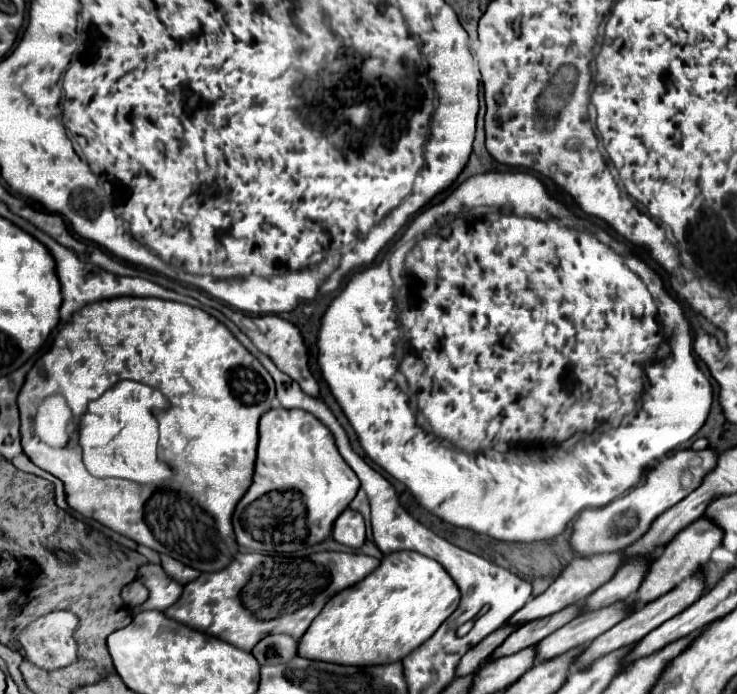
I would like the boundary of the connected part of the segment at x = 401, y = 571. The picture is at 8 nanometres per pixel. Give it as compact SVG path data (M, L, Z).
M411 550L391 552L383 556L379 568L375 568L369 576L365 576L355 586L341 590L325 604L319 616L311 622L311 628L299 640L297 652L299 656L311 660L325 660L325 662L353 664L353 666L389 664L393 660L403 660L411 650L415 650L419 644L431 638L435 630L455 612L457 606L459 606L459 588L439 562Z

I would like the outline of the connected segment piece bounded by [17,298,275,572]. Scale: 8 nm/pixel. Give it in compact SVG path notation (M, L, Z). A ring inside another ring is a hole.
M111 298L97 304L87 304L85 308L77 310L69 324L63 328L66 323L54 329L63 329L57 338L52 337L49 345L43 344L39 348L37 362L29 370L27 380L19 392L17 404L21 412L23 452L33 464L63 482L67 504L85 518L95 518L103 526L131 538L133 542L143 544L159 554L167 554L199 572L217 572L225 568L229 560L233 560L233 556L239 552L231 516L237 502L251 486L257 454L257 426L263 412L271 410L271 402L275 398L273 378L261 366L261 362L251 352L247 352L243 344L227 330L225 324L221 324L201 308L187 304L161 298ZM39 364L57 364L57 370ZM119 380L135 380L153 386L161 390L171 402L171 408L167 412L157 412L161 434L159 456L161 460L167 460L175 470L175 478L169 484L139 488L139 484L133 484L129 480L97 480L89 476L81 462L77 432L79 418L85 412L89 400L99 398L105 390L109 390L109 386L113 386L113 382ZM53 394L61 394L72 412L72 420L67 429L70 440L63 448L53 448L39 440L39 436L35 434L37 408L45 400L45 396L49 398Z

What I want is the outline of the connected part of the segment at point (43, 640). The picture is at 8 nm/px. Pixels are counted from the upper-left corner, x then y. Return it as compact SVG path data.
M57 610L31 622L21 634L19 642L27 654L27 660L43 670L55 670L61 666L69 666L77 660L77 644L73 634L77 630L77 618L69 610Z

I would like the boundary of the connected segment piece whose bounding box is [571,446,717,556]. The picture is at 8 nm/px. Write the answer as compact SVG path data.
M705 448L705 450L677 450L671 456L665 456L659 460L653 468L645 474L645 484L637 484L629 490L629 494L613 500L611 504L595 510L583 510L573 526L571 534L571 546L577 554L589 556L589 554L601 554L611 550L625 550L633 542L637 542L651 526L651 522L675 506L679 500L683 500L689 492L693 492L701 480L711 472L711 468L717 462L717 450Z

